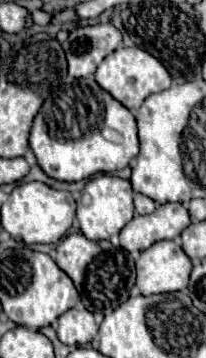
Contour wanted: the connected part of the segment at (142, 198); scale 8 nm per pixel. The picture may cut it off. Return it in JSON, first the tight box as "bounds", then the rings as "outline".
{"bounds":[135,193,155,215],"outline":[[[135,193],[135,211],[139,215],[145,215],[145,213],[153,213],[155,211],[155,201],[149,199],[147,195],[141,195],[141,193]]]}

